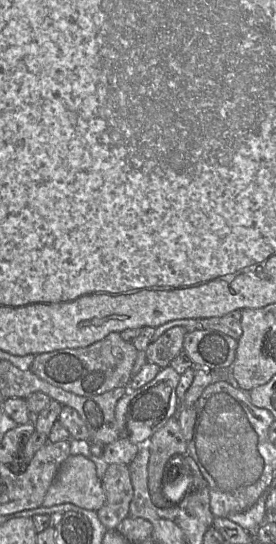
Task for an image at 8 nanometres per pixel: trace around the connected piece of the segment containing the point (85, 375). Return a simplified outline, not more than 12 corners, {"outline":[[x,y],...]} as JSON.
{"outline":[[112,332],[37,354],[30,370],[79,396],[126,387],[138,350]]}

